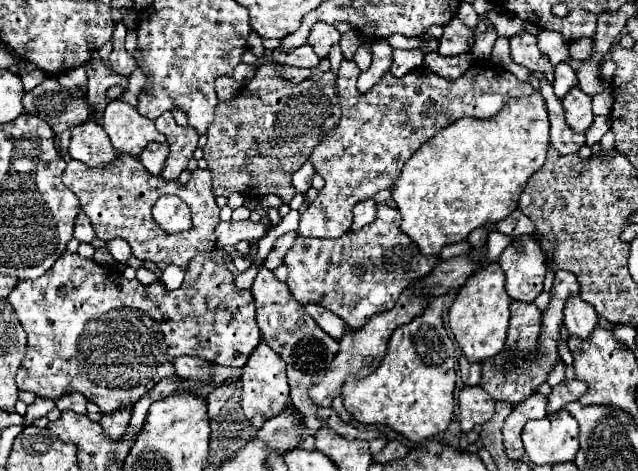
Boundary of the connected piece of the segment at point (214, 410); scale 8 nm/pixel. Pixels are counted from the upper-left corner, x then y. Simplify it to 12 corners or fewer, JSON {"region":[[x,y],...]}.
{"region":[[234,383],[220,385],[208,395],[208,417],[218,415],[232,397]]}

